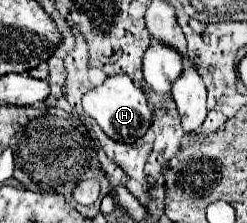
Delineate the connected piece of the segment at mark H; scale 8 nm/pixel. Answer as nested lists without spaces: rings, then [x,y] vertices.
[[[128,75],[108,77],[102,85],[98,85],[82,97],[82,107],[92,119],[96,119],[96,123],[104,129],[106,135],[120,143],[134,143],[148,131],[152,123],[152,105],[146,93],[140,87],[136,87]]]

